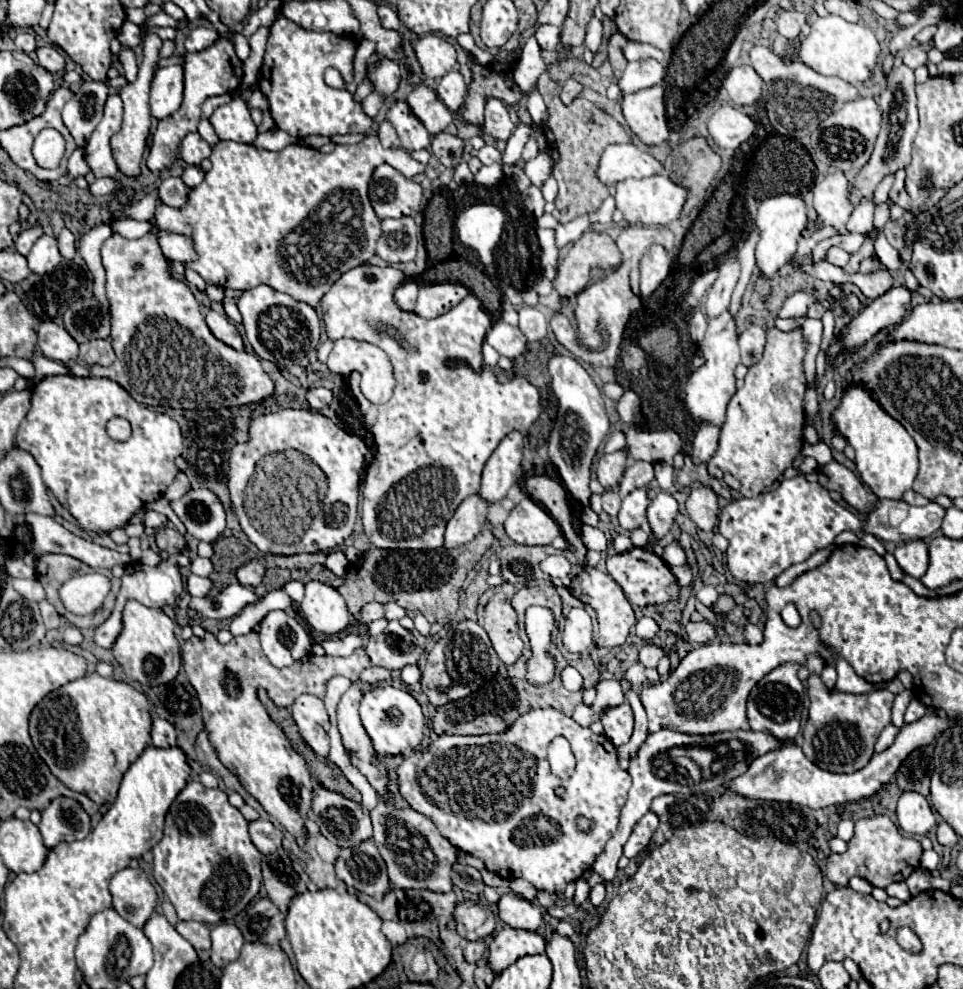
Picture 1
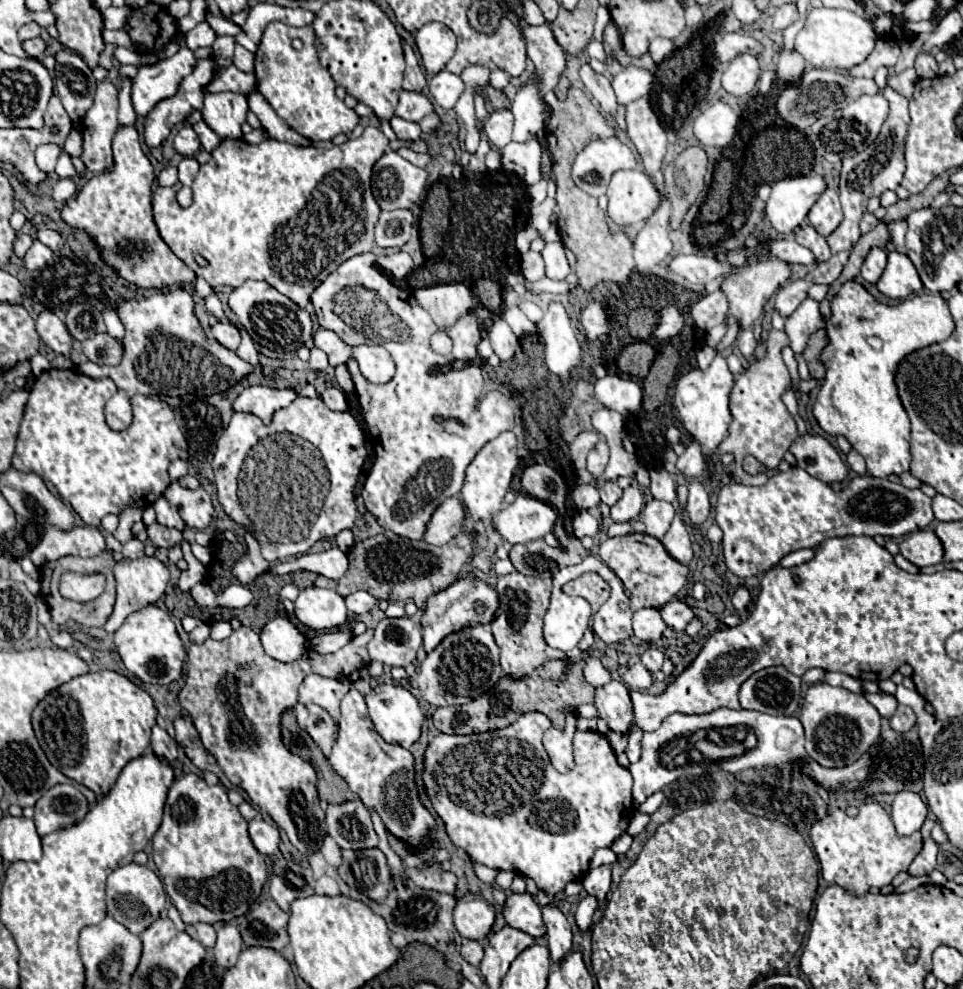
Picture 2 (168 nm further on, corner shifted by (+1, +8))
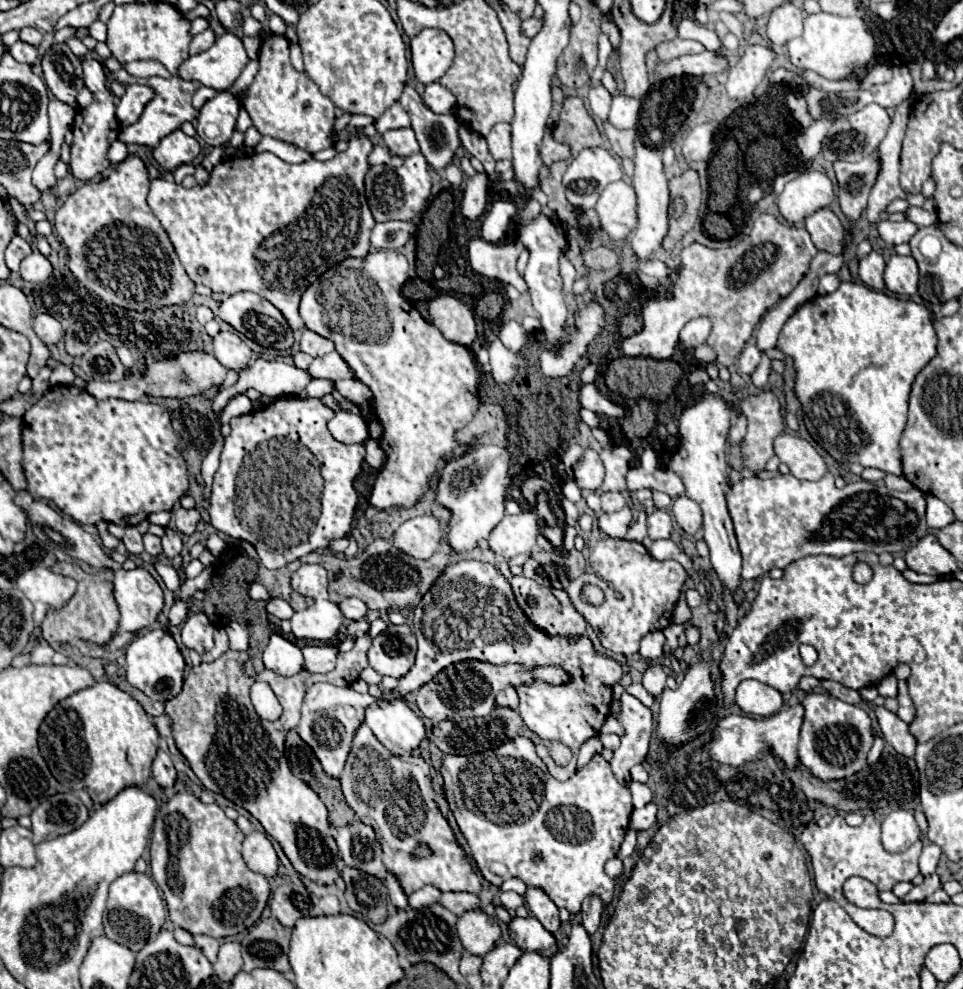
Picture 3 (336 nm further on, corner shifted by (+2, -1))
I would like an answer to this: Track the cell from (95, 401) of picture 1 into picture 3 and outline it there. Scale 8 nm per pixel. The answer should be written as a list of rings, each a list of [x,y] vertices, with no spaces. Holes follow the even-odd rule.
[[[52,386],[22,418],[22,440],[24,440],[24,474],[26,474],[26,490],[36,498],[36,500],[52,500],[64,514],[72,516],[76,522],[82,526],[86,524],[98,524],[100,520],[104,522],[114,522],[118,526],[136,526],[138,522],[146,520],[152,512],[162,512],[162,510],[172,510],[172,506],[180,500],[180,496],[188,490],[188,468],[186,460],[178,448],[178,438],[172,430],[170,424],[170,414],[166,408],[152,404],[152,402],[126,402],[126,400],[116,400],[116,398],[106,398],[98,400],[90,396],[84,388],[78,386]]]

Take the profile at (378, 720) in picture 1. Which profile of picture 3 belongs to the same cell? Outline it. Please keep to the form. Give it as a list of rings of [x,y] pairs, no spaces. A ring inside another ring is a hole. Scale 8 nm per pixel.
[[[376,700],[366,708],[366,724],[394,756],[410,756],[424,740],[424,722],[406,700]]]

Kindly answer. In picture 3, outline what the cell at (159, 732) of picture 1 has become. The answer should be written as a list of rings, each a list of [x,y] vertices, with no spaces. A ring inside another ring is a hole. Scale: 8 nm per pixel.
[[[162,748],[158,750],[154,764],[152,764],[152,776],[154,780],[162,786],[162,788],[170,788],[176,780],[176,768],[172,764],[172,758],[168,752],[164,752]]]

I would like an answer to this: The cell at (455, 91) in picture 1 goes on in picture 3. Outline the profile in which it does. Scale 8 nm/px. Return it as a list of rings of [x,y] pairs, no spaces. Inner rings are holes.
[[[432,82],[426,86],[424,102],[436,114],[452,114],[456,106],[456,96],[448,88],[444,88],[440,82]]]

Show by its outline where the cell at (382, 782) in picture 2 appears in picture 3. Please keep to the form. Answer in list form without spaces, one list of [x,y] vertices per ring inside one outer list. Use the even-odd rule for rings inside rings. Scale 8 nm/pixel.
[[[362,722],[354,734],[340,784],[348,806],[356,812],[356,818],[374,828],[376,840],[384,852],[382,860],[388,872],[400,878],[406,894],[416,892],[424,884],[434,884],[442,892],[480,892],[478,876],[466,864],[464,852],[458,846],[450,824],[434,802],[428,770],[420,770],[414,764],[394,758],[390,750],[376,740],[366,722]],[[418,846],[426,846],[430,854],[416,856],[414,850]]]

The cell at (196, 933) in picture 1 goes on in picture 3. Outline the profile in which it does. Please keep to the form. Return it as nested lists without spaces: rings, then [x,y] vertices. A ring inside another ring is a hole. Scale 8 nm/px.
[[[194,936],[194,946],[200,948],[210,962],[216,962],[218,948],[220,948],[220,942],[218,940],[214,940],[210,936]]]

